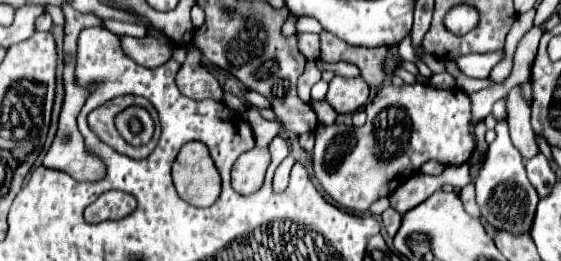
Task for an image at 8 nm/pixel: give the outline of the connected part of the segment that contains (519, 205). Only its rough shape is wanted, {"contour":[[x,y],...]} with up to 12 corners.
{"contour":[[509,138],[479,170],[481,218],[529,234],[539,196]]}

